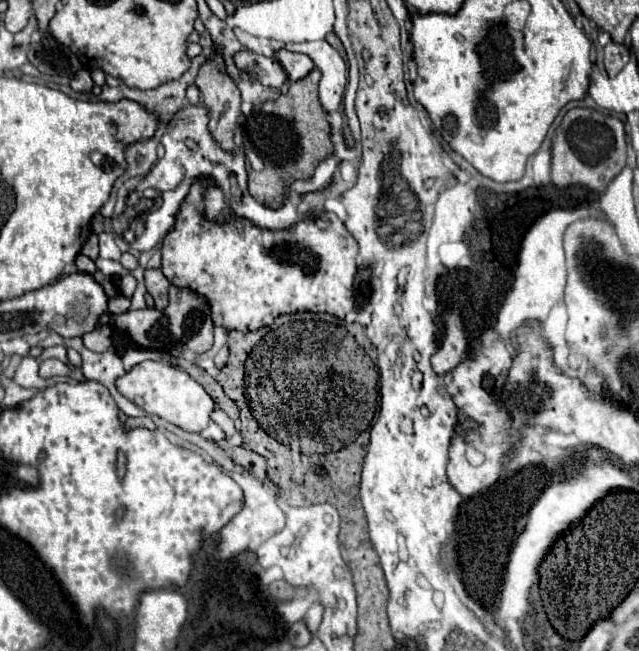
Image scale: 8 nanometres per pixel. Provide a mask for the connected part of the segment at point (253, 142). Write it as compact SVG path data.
M314 70L308 78L292 82L278 100L264 102L244 120L244 146L250 146L250 150L256 152L264 162L262 170L254 170L250 166L248 190L256 200L274 208L280 206L284 194L290 190L290 184L296 178L310 178L316 164L332 152L330 126L318 100L318 82L320 72Z

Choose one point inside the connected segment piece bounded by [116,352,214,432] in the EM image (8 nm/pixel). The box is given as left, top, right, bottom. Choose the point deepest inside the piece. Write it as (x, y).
(159, 388)

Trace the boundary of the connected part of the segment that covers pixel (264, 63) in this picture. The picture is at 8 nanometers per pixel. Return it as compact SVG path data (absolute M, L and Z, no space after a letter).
M242 50L240 54L234 56L234 62L238 68L250 72L258 82L272 86L272 88L282 88L288 82L288 74L282 68L280 62L274 58L266 58L248 50Z

